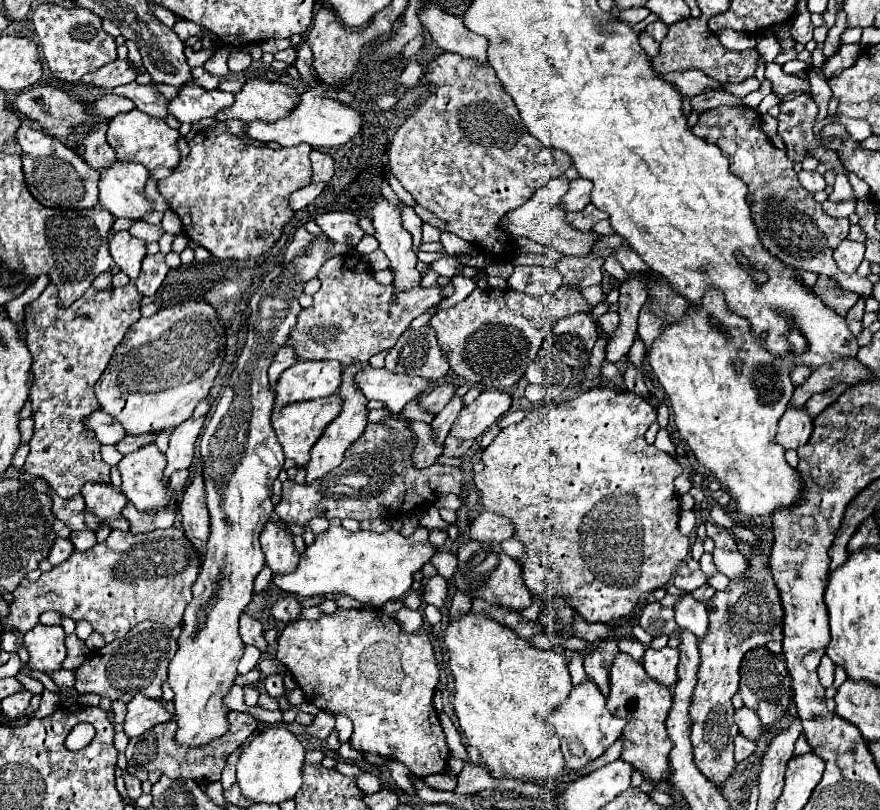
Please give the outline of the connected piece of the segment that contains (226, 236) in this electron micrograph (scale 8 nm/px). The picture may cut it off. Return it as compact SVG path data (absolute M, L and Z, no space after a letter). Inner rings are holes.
M221 127L201 129L189 141L189 147L191 153L179 163L179 167L175 167L169 177L157 183L159 193L169 201L171 209L179 215L187 237L203 245L219 259L251 259L267 253L275 245L277 237L283 235L283 229L295 215L295 211L287 203L289 195L311 183L311 161L309 161L311 147L297 145L273 151L267 147L247 145L239 137L231 135L227 129ZM197 181L227 181L227 185L219 185L219 189L215 191L211 189L203 191L205 187L199 185Z

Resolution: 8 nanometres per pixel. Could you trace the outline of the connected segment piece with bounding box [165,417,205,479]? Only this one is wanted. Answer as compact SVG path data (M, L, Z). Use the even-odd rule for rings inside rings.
M205 417L199 419L189 419L183 425L179 425L169 441L169 449L167 449L167 469L165 469L165 479L169 479L171 473L185 469L193 463L193 455L195 455L195 441L199 437L199 431L203 427Z

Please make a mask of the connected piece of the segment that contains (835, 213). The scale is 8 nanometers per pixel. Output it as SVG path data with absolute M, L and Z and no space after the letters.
M849 199L849 201L841 201L841 203L833 203L833 201L823 201L821 203L823 211L831 217L849 217L853 211L855 211L855 199Z

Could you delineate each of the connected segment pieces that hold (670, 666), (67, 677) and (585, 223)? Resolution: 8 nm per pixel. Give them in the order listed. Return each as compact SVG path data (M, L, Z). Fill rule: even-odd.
M647 647L643 657L645 671L655 681L667 687L673 687L677 681L677 663L679 663L679 649L671 649L671 647L663 647L659 651Z
M61 669L50 674L50 678L60 687L73 689L75 685L75 671Z
M587 205L583 211L567 213L566 220L579 231L589 231L593 227L593 223L591 223L593 215L595 215L595 223L599 219L607 219L607 213L603 213L603 211L599 213L599 209L595 205Z

